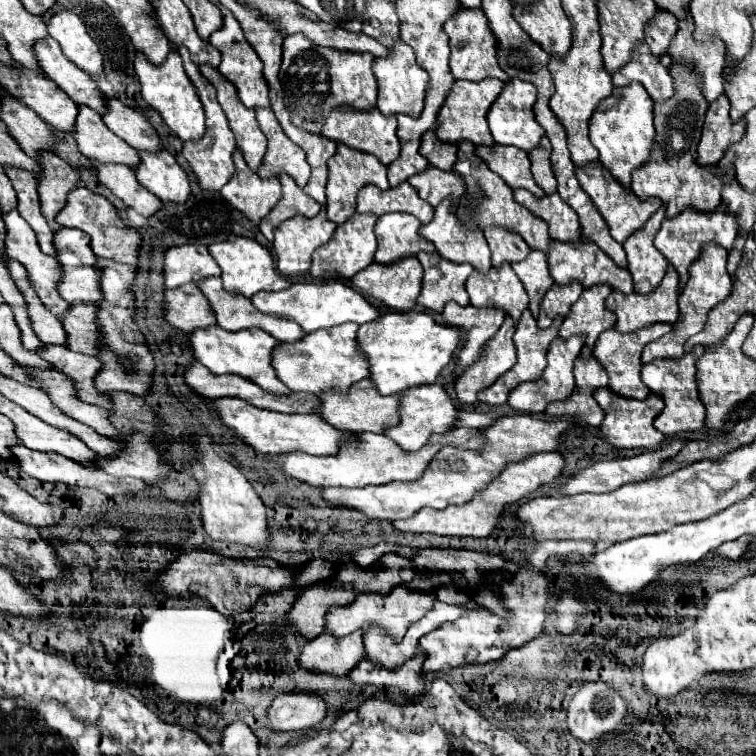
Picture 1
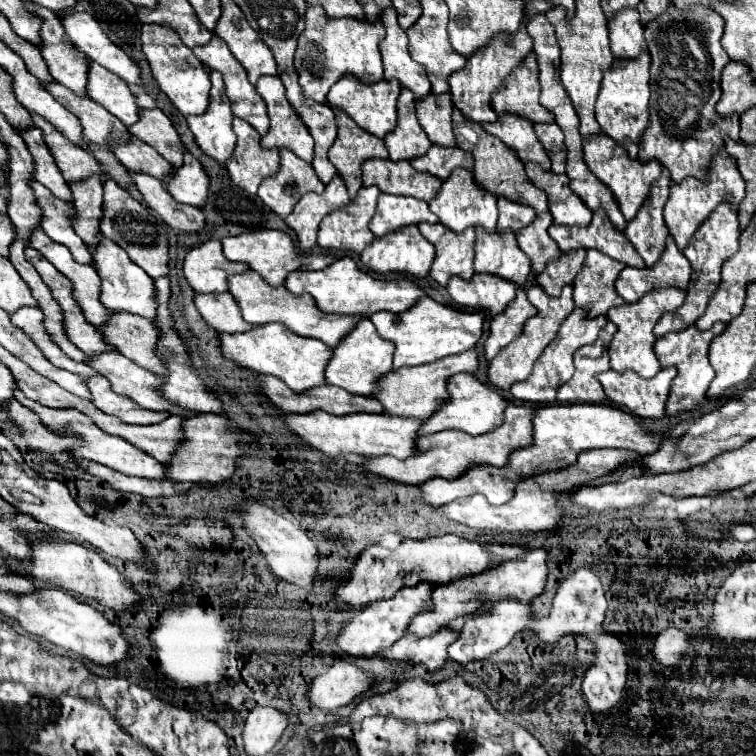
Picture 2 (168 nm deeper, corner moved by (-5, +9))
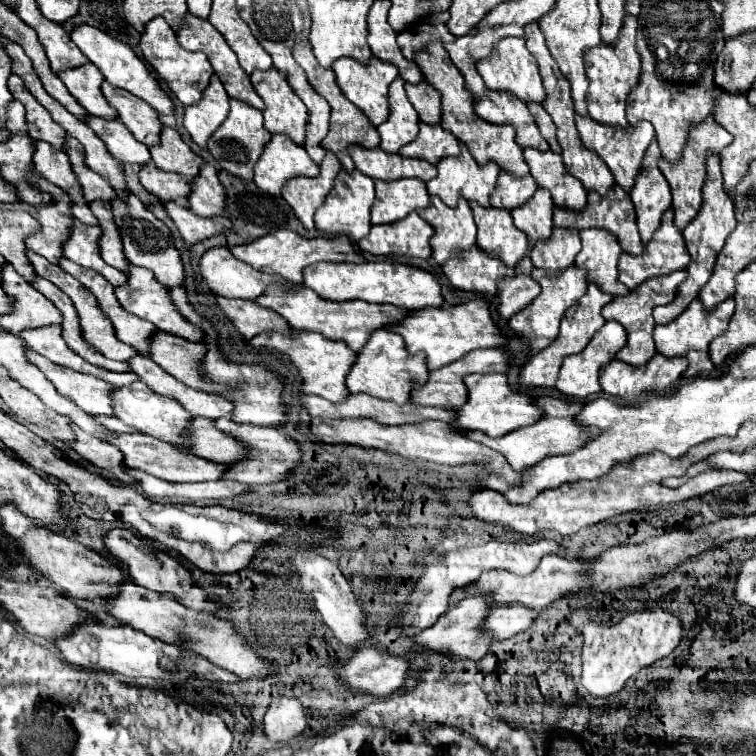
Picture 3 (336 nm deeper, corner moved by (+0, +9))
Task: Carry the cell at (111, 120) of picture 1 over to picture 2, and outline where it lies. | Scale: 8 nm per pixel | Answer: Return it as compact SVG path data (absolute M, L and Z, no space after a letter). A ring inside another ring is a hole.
M157 108L157 110L141 110L139 122L135 122L129 132L155 148L167 162L175 168L183 166L183 152L185 146L179 140L177 130L173 128L171 120Z

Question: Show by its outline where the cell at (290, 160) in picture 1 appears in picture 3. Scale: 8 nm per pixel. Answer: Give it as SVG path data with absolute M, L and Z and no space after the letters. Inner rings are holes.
M276 68L266 72L254 70L252 86L256 94L264 100L264 128L270 134L286 134L298 146L304 146L306 140L306 106L300 98L292 92L286 82L286 76L280 74Z

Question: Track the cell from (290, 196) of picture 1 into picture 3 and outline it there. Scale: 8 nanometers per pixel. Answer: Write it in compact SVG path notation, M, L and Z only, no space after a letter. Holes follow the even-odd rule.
M276 134L254 168L254 184L264 194L280 196L282 186L294 176L316 178L318 166L310 160L302 146L290 142L284 134Z

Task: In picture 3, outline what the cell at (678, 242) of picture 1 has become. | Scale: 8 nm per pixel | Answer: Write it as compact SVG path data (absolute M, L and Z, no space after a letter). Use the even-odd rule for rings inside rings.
M708 118L706 122L698 124L698 126L692 126L690 130L690 140L684 148L684 154L682 154L682 160L678 164L670 164L666 160L660 160L658 162L658 168L662 170L664 178L668 180L670 184L670 190L672 190L672 210L674 210L674 224L678 230L684 230L692 220L694 216L698 214L700 210L700 204L702 204L702 186L706 182L706 156L708 152L714 152L714 154L722 154L722 150L726 146L730 146L732 142L732 134L726 132L722 126L718 126L714 122L714 118Z

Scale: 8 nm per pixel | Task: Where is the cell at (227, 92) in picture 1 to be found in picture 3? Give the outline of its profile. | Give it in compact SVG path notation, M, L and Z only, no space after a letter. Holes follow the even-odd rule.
M186 14L184 24L182 24L182 28L176 32L176 36L178 36L178 42L180 42L182 48L186 48L186 50L190 50L190 52L204 52L204 54L208 56L208 60L210 60L214 72L218 74L218 78L220 78L220 82L224 84L224 88L226 88L226 92L228 92L230 98L240 100L240 102L246 102L246 104L250 104L252 108L256 108L256 110L260 110L260 112L264 110L264 102L262 102L262 98L254 92L254 88L252 88L252 84L250 84L250 76L242 70L242 66L238 64L236 54L232 52L232 48L226 44L226 40L218 34L218 30L214 30L214 26L212 26L208 20L200 20L200 18L192 16L192 14Z

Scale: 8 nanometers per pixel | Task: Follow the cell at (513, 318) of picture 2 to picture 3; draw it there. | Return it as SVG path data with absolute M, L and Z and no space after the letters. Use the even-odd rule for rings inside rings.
M526 274L506 278L498 284L498 288L498 314L504 320L518 314L518 310L524 310L524 306L528 306L540 294L540 286Z

